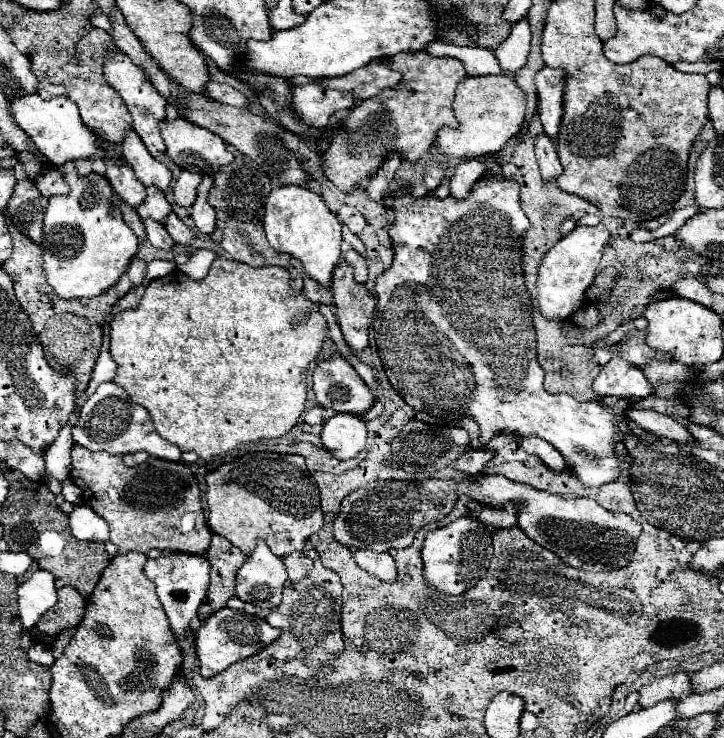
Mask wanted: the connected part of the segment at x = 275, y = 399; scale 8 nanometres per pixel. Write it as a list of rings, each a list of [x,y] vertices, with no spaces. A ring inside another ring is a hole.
[[[217,257],[207,273],[205,279],[193,281],[181,271],[175,271],[171,275],[165,275],[161,279],[155,279],[147,285],[139,307],[121,311],[115,315],[111,321],[111,357],[119,365],[115,383],[127,391],[133,403],[145,407],[155,423],[157,433],[177,445],[183,453],[185,451],[195,451],[201,459],[211,459],[215,455],[233,451],[241,443],[251,443],[251,441],[261,441],[261,439],[275,439],[285,435],[301,417],[305,409],[305,399],[307,399],[307,369],[309,363],[317,359],[323,343],[327,339],[327,321],[325,317],[317,311],[317,303],[309,301],[303,293],[293,293],[289,285],[289,271],[283,267],[249,267],[239,261],[223,259]]]

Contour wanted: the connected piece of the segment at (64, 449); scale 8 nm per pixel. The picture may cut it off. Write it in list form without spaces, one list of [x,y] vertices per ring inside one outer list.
[[[67,423],[59,431],[55,443],[43,455],[45,457],[45,473],[49,477],[55,477],[61,483],[71,477],[71,455],[69,455],[71,447],[73,447],[71,429],[73,429],[73,425]]]

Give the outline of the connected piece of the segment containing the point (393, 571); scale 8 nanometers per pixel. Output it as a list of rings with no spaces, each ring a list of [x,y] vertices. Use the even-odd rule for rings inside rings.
[[[351,549],[351,551],[355,563],[367,573],[375,575],[385,583],[393,583],[397,579],[397,567],[389,553],[373,553],[373,551],[359,551],[359,549]]]

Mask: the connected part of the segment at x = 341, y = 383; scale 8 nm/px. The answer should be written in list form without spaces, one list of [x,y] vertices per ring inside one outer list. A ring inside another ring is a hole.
[[[339,353],[315,363],[313,391],[319,405],[335,413],[361,415],[375,401],[375,395]]]

